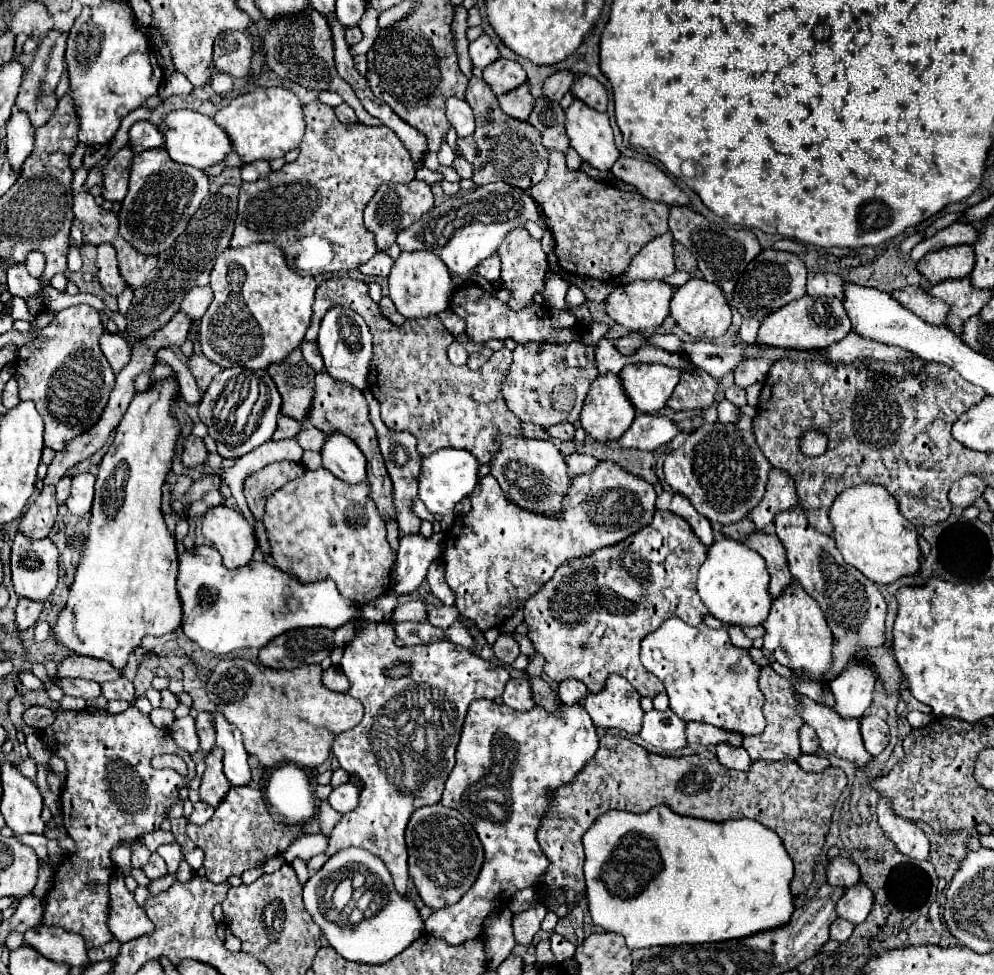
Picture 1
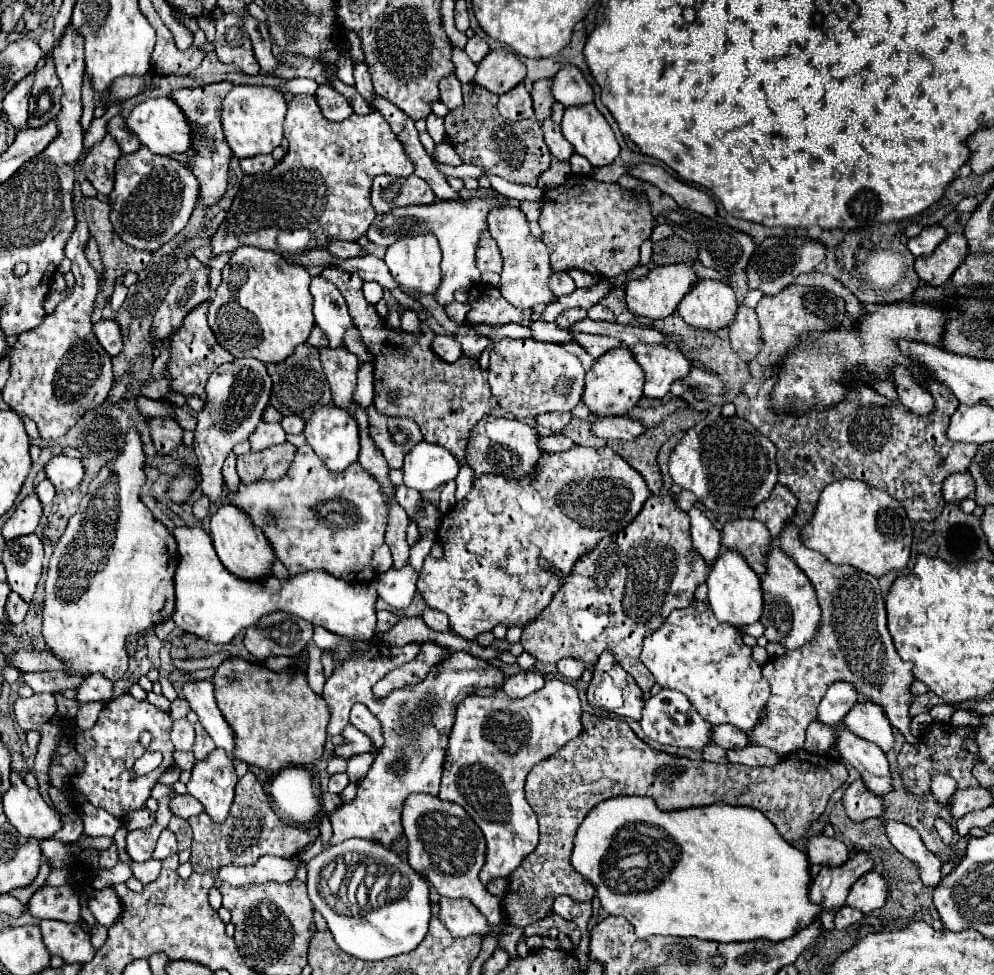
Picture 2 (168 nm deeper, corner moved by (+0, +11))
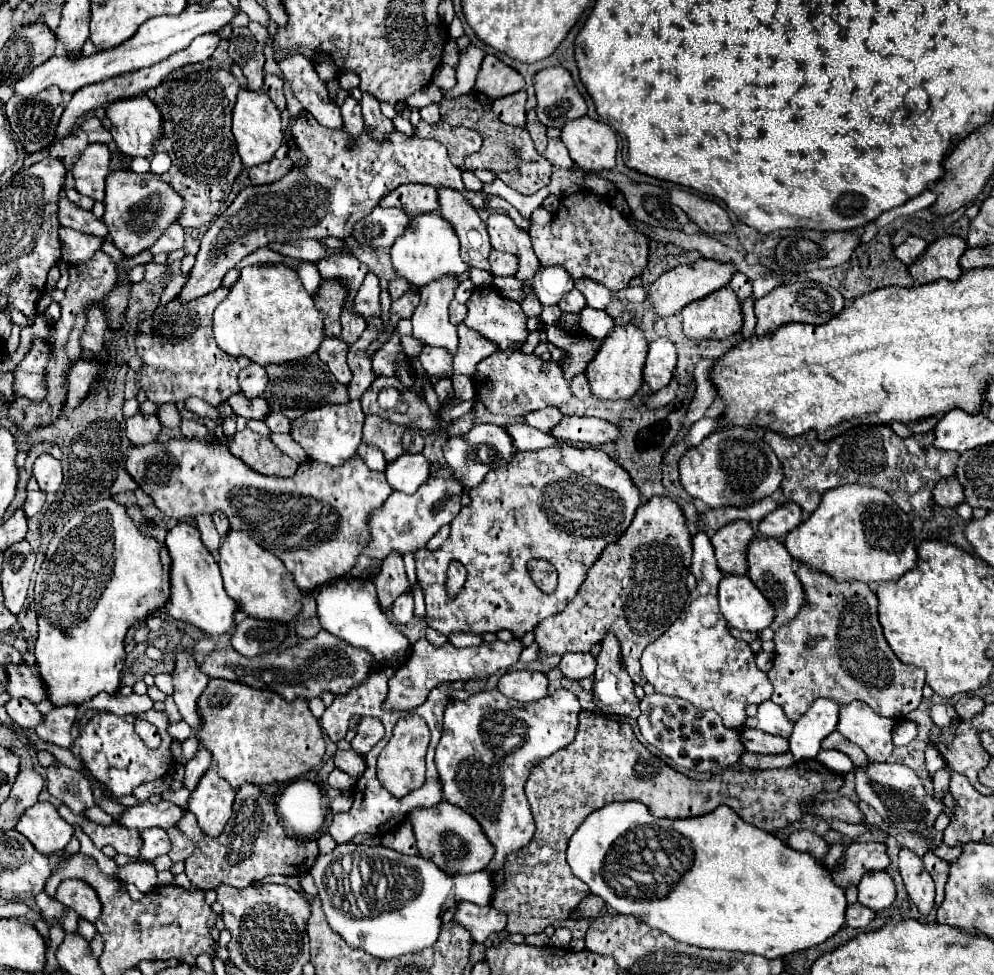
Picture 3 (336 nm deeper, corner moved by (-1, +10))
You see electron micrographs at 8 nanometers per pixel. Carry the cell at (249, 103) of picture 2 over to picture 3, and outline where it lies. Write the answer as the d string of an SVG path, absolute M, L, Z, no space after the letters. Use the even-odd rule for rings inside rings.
M241 90L237 94L237 102L233 108L233 136L237 142L237 152L243 160L245 168L269 162L275 150L283 144L283 126L281 126L281 112L273 104L273 100L265 92Z

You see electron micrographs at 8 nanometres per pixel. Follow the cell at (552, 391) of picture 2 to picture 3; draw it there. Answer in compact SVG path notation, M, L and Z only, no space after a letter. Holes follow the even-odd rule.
M497 350L481 366L477 366L477 394L487 410L505 416L525 416L533 410L547 406L563 406L571 394L571 380L565 378L565 370L555 360L543 360L535 354L525 354L519 350Z

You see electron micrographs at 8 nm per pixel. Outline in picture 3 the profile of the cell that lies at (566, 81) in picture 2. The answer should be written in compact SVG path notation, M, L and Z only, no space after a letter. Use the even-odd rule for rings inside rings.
M561 66L545 68L535 76L537 116L551 128L563 128L565 122L587 114L587 104L575 86L569 70Z

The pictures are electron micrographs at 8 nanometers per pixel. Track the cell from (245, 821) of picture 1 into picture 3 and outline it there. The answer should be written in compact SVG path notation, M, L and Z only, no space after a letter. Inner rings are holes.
M243 784L237 792L233 804L233 816L229 818L225 830L219 836L207 836L201 832L197 818L189 812L177 824L185 836L195 842L193 854L185 860L185 874L193 886L201 890L213 890L217 882L231 884L235 888L245 888L251 880L263 880L269 874L301 876L311 870L315 858L319 856L317 842L303 838L289 838L283 826L277 822L275 804L271 794L263 794L255 784Z

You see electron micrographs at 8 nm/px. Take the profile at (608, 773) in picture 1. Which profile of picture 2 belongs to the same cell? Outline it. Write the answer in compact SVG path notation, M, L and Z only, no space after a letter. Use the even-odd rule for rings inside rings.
M584 711L582 725L584 733L580 733L580 737L568 741L560 753L534 765L526 777L526 799L538 815L540 843L508 877L508 893L502 899L508 925L526 927L552 915L552 903L558 895L568 895L574 901L594 899L594 887L574 871L570 853L576 829L600 801L618 795L642 795L654 799L662 811L704 807L718 801L748 805L762 811L778 833L788 843L794 843L802 839L810 823L824 813L832 793L848 779L842 761L834 761L828 755L812 755L804 749L784 757L774 767L718 765L650 749L622 719L598 717Z

